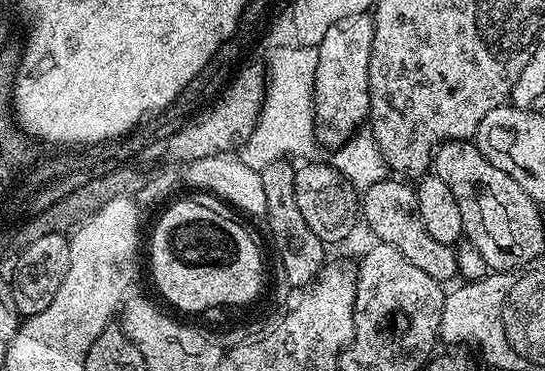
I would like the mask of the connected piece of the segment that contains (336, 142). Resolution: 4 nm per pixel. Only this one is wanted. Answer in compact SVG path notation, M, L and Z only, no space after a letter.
M332 26L328 28L331 34L327 37L327 40L322 40L316 47L318 52L317 69L314 73L314 112L315 112L315 134L316 141L323 147L329 146L331 150L338 149L343 146L344 143L352 137L356 131L358 131L363 123L368 119L370 115L371 102L368 94L368 80L369 72L369 55L367 50L372 50L372 44L369 43L367 36L357 36L353 32L345 34L345 36L339 36L337 30Z

